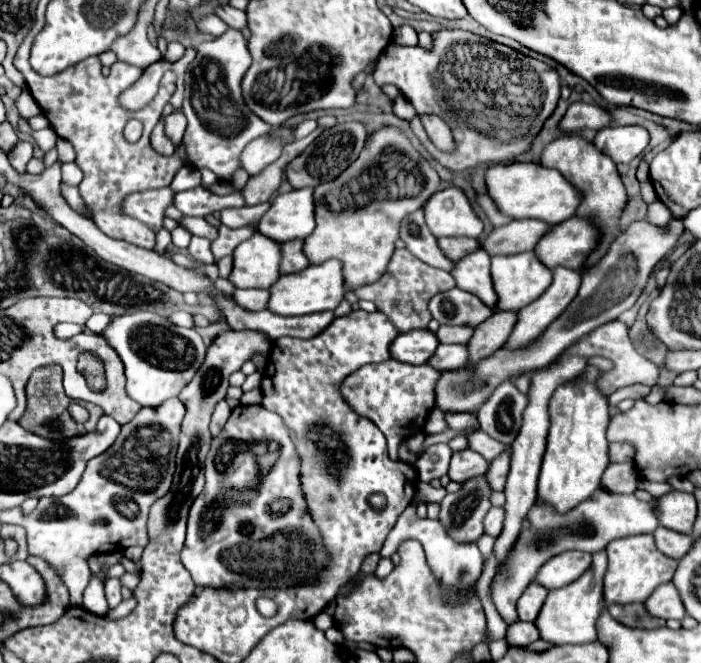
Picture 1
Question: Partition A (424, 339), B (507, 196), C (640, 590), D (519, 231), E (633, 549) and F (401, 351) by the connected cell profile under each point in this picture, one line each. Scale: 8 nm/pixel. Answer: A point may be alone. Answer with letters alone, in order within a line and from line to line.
A F
B
C E
D

